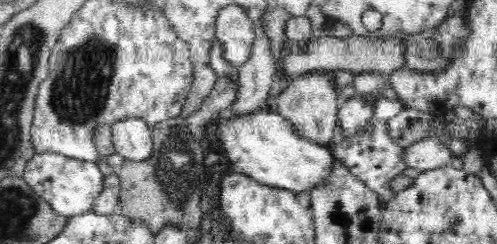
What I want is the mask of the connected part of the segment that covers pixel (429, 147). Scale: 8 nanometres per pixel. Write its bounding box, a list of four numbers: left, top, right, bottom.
[402,136,452,171]

